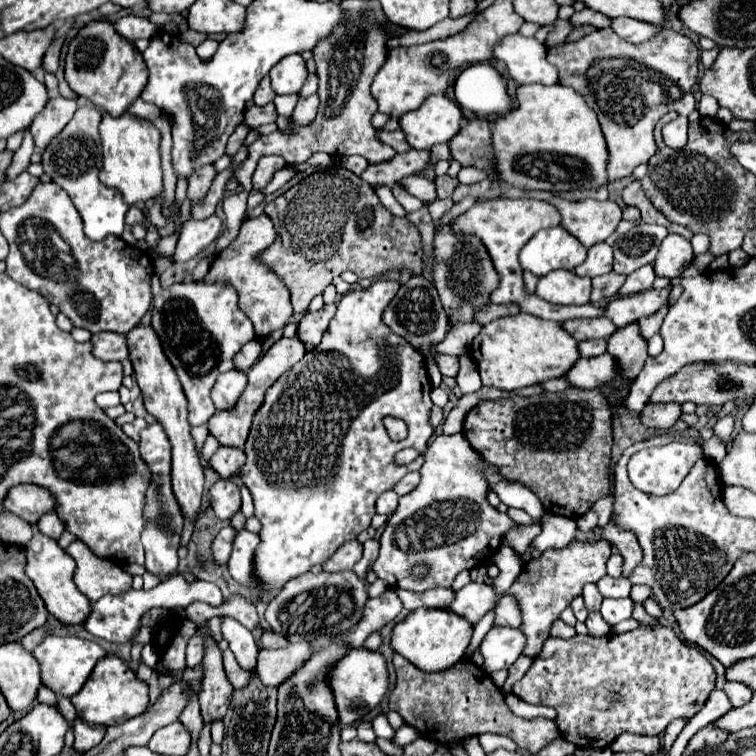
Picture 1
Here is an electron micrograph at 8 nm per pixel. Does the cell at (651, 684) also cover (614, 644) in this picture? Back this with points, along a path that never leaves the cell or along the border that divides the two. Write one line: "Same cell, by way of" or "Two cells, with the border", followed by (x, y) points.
Same cell, by way of (622, 663)

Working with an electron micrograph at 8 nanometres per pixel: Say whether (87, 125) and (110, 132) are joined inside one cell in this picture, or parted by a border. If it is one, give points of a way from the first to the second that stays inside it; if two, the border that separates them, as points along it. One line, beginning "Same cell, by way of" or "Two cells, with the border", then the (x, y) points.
Two cells, with the border (104, 113), (99, 127), (103, 158), (102, 169), (99, 173), (100, 180), (106, 186), (118, 189), (122, 202), (130, 206)

